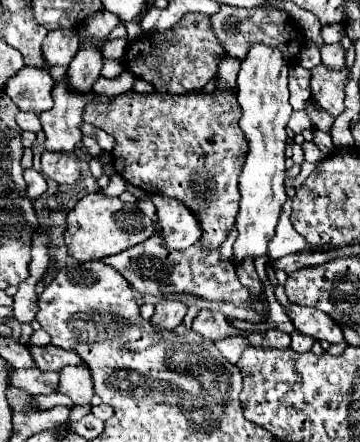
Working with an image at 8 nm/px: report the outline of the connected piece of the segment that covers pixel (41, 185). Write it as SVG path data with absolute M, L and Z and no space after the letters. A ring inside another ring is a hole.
M33 167L25 169L25 171L23 171L23 177L25 177L25 181L27 181L27 195L29 195L31 199L37 199L37 197L47 189L45 177L43 177L37 169L33 169Z

